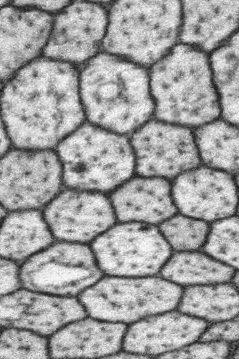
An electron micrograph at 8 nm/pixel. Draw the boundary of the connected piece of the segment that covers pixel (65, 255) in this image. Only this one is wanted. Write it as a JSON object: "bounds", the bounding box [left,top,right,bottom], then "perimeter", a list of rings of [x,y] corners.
{"bounds":[20,240,106,297],"perimeter":[[[57,240],[30,260],[20,264],[21,288],[54,296],[77,297],[82,291],[96,285],[106,274],[97,264],[96,254],[88,244]]]}

